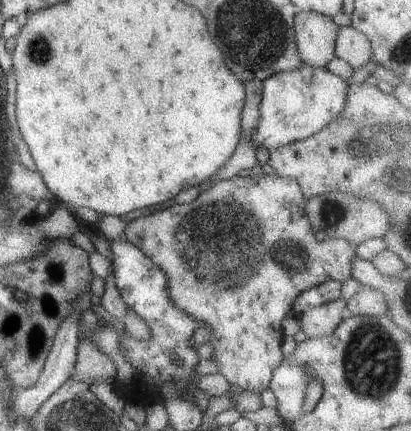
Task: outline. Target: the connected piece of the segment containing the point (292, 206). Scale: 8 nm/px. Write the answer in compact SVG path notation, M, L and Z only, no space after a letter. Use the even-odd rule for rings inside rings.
M263 173L262 175L237 174L227 179L221 179L213 183L207 190L199 193L191 202L175 204L160 211L152 211L146 215L140 215L126 222L125 239L137 250L140 250L149 260L152 260L167 276L167 292L169 300L175 308L179 308L183 314L191 316L198 326L209 328L209 344L213 348L211 360L217 364L217 372L225 377L231 389L247 390L259 395L262 390L269 386L273 370L281 364L284 356L281 355L281 344L283 339L281 318L289 312L295 297L311 286L317 286L325 281L333 280L340 283L351 277L351 264L355 258L354 245L341 239L330 239L325 237L321 242L315 240L314 232L307 222L305 216L306 198L301 192L299 184L288 177L279 177Z

